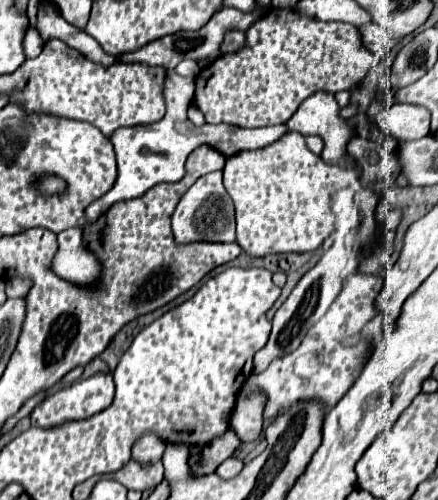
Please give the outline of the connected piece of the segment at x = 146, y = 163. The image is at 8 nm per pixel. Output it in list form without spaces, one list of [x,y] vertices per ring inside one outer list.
[[[173,70],[167,72],[167,80],[165,80],[167,114],[163,116],[163,120],[159,120],[157,124],[119,128],[119,130],[113,132],[111,144],[113,144],[115,154],[117,154],[119,176],[117,176],[115,186],[103,198],[95,200],[87,208],[87,220],[95,220],[101,214],[105,214],[105,210],[109,210],[113,202],[141,198],[149,188],[153,188],[161,182],[177,182],[179,178],[185,176],[187,156],[195,148],[199,148],[201,144],[207,144],[211,148],[215,148],[217,152],[221,152],[225,158],[229,158],[229,156],[239,154],[243,150],[265,148],[265,146],[277,142],[281,136],[285,136],[289,132],[287,126],[269,126],[269,128],[253,128],[253,130],[237,128],[237,126],[233,128],[233,126],[225,123],[216,125],[206,123],[202,126],[195,126],[187,118],[187,108],[193,100],[195,87],[195,78],[177,75]]]

